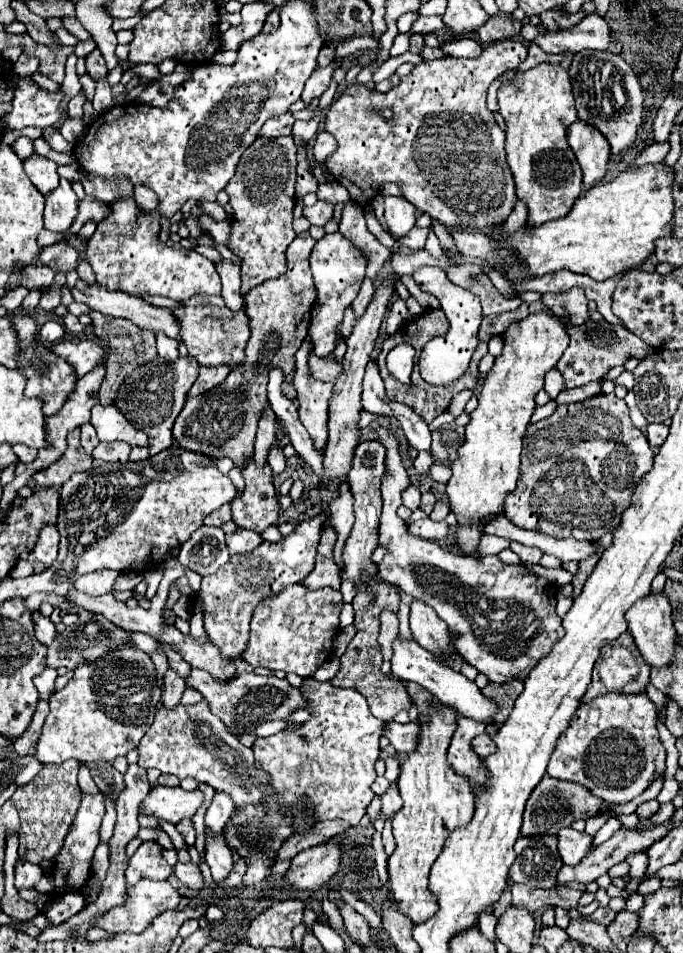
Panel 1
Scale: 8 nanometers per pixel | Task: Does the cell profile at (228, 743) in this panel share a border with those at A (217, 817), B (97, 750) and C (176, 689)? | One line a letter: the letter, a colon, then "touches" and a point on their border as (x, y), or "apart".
A: touches (230, 799)
B: touches (148, 728)
C: touches (171, 708)

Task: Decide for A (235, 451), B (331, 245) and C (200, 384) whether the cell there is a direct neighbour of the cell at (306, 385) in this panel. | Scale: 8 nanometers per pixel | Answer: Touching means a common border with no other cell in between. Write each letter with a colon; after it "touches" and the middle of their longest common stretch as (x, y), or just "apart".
A: touches (296, 352)
B: touches (311, 343)
C: apart

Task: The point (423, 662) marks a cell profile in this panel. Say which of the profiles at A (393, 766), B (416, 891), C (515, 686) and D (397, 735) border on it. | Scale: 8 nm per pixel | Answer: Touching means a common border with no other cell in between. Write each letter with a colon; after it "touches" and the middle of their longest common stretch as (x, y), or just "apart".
A: apart
B: touches (449, 707)
C: touches (492, 699)
D: apart

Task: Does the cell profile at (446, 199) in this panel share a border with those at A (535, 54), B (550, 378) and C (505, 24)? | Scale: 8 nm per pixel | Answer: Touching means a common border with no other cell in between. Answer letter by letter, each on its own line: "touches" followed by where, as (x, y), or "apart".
A: touches (525, 58)
B: apart
C: touches (500, 40)

